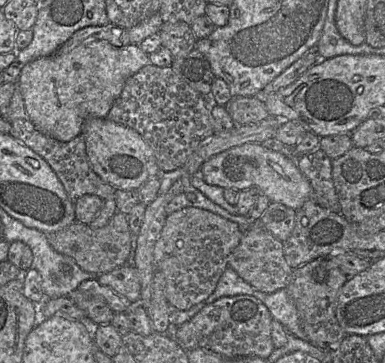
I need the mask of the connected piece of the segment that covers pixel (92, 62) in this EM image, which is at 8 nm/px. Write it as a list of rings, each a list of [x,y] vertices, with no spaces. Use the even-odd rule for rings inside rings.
[[[105,40],[86,41],[68,53],[58,53],[27,63],[16,81],[26,113],[37,130],[60,142],[82,132],[86,119],[106,118],[126,81],[151,64],[138,44],[116,47]]]

